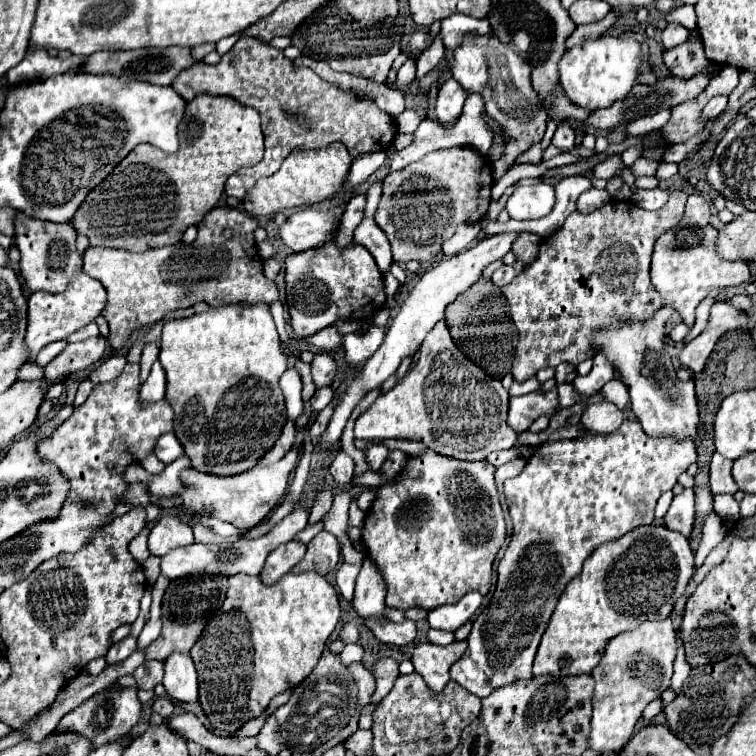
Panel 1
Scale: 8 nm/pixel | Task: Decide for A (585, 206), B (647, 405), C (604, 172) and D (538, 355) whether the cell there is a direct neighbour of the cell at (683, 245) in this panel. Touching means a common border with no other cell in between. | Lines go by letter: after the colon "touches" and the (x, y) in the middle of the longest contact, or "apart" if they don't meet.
A: apart
B: touches (671, 306)
C: apart
D: touches (653, 247)

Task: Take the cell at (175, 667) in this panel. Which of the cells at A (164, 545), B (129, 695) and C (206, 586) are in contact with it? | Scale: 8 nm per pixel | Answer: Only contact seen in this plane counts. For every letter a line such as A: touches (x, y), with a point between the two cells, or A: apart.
A: apart
B: apart
C: touches (177, 652)

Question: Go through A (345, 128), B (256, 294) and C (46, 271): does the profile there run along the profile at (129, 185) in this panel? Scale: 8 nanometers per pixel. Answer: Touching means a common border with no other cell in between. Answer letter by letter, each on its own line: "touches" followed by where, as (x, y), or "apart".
A: touches (260, 127)
B: touches (134, 252)
C: touches (72, 227)

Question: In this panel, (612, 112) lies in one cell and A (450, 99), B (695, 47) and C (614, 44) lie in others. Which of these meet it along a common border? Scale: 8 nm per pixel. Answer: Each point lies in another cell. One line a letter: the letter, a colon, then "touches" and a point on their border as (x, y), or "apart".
A: apart
B: touches (690, 76)
C: touches (616, 101)

